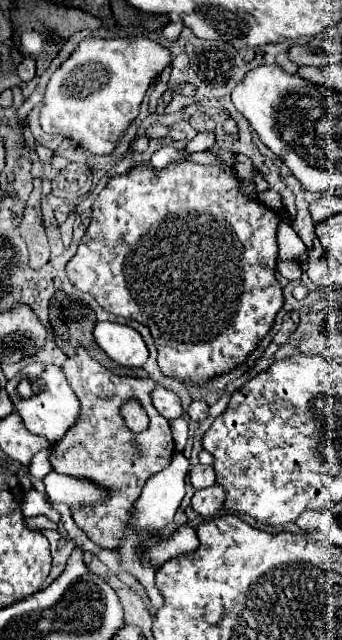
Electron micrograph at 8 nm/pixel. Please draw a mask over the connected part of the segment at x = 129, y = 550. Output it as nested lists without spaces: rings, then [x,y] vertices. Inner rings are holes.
[[[176,451],[174,457],[172,457],[172,463],[170,463],[166,469],[162,469],[160,473],[152,475],[152,479],[148,479],[146,487],[142,489],[142,495],[138,497],[138,501],[136,501],[136,505],[134,505],[136,509],[132,511],[130,529],[128,529],[124,541],[122,541],[120,549],[118,549],[118,553],[120,553],[120,557],[122,557],[122,565],[142,583],[142,587],[146,589],[146,593],[148,593],[148,597],[150,597],[150,601],[156,610],[164,605],[164,599],[162,595],[160,595],[160,591],[157,589],[155,583],[155,573],[157,570],[152,569],[152,567],[146,567],[144,563],[140,563],[138,543],[140,543],[142,539],[146,539],[146,537],[156,535],[158,531],[162,531],[162,529],[174,519],[174,513],[176,513],[176,509],[180,507],[180,501],[182,501],[182,497],[184,497],[184,483],[186,483],[188,465],[190,465],[188,459],[186,459],[180,451]]]

